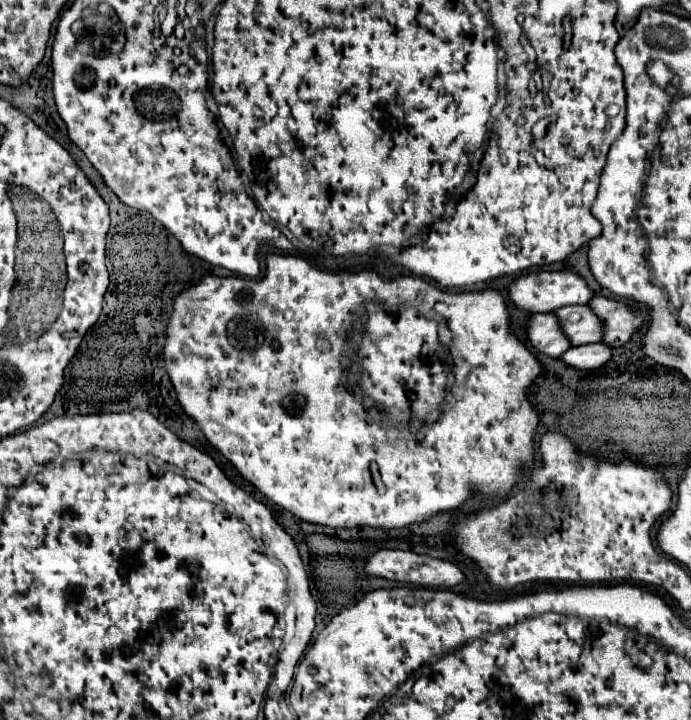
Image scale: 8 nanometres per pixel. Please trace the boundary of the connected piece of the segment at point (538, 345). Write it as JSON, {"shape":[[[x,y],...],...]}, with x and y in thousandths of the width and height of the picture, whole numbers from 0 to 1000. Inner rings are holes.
{"shape":[[[770,436],[764,450],[764,472],[779,486],[799,497],[808,497],[825,483],[822,469],[816,469],[816,461],[810,458],[805,436]]]}

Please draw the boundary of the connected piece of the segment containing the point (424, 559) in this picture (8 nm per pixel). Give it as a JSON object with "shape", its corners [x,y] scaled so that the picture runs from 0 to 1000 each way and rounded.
{"shape":[[[550,764],[550,767],[544,767],[533,778],[530,792],[538,800],[553,800],[553,803],[573,806],[573,808],[593,808],[593,811],[614,814],[614,817],[654,817],[654,814],[660,814],[660,811],[674,806],[674,800],[663,789],[663,783],[657,783],[651,778],[625,775],[625,772],[616,772],[616,769],[585,767],[585,764]]]}

